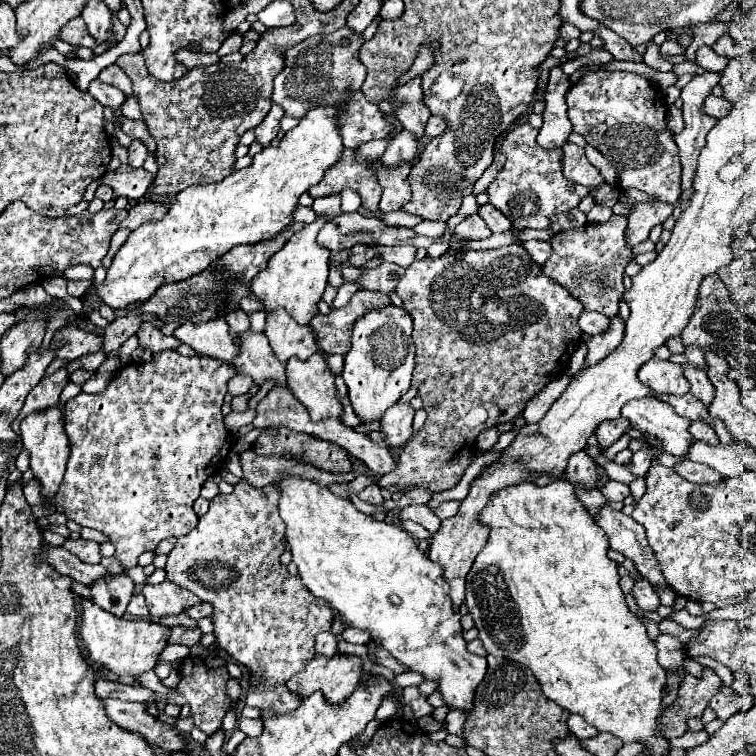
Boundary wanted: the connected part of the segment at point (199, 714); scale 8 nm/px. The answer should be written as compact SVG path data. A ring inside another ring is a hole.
M187 657L181 663L181 683L177 689L171 691L169 695L169 703L177 703L177 705L189 705L191 707L191 717L195 719L195 727L199 727L207 737L215 735L217 731L221 731L221 719L225 717L227 709L233 705L229 695L225 693L225 683L229 681L229 673L225 667L211 671L205 667L205 663L197 657Z

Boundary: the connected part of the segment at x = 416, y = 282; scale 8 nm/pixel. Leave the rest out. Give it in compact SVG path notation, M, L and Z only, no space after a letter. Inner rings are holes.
M511 243L511 245L505 245L505 247L493 249L493 251L467 249L463 253L441 255L439 259L425 257L421 261L415 261L415 263L411 263L405 269L405 273L403 273L399 285L397 285L397 295L403 299L405 309L413 317L413 341L415 341L415 347L417 347L413 385L417 385L419 395L423 399L423 409L427 411L427 421L421 427L421 431L417 431L415 437L411 437L407 441L407 445L403 447L403 451L399 455L399 461L397 461L397 469L393 473L381 477L379 481L385 487L389 487L389 485L397 485L397 487L421 485L421 487L429 489L431 493L441 493L441 491L453 489L461 481L465 469L471 465L471 461L475 457L475 441L477 441L477 435L481 431L485 431L489 427L495 427L499 423L513 421L515 417L519 417L523 413L523 409L525 409L525 405L527 405L529 399L533 399L535 395L539 395L553 379L557 379L557 377L561 377L561 375L567 373L569 357L579 347L581 335L583 335L581 329L579 329L579 325L577 325L577 319L579 319L579 315L583 311L583 305L577 299L573 299L569 295L569 291L565 291L557 281L551 281L549 277L545 277L541 273L541 267L531 261L531 257L527 255L527 251L519 243Z

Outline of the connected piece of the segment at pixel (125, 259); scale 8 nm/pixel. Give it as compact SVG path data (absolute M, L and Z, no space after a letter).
M313 107L295 129L285 133L285 137L279 141L277 147L269 145L261 153L257 153L253 157L253 165L249 165L247 169L239 169L221 183L192 185L177 193L175 203L169 207L167 215L161 221L145 223L129 235L125 245L117 251L113 265L107 269L105 281L101 285L95 285L93 293L85 293L81 297L83 313L77 315L77 319L89 317L89 313L93 309L99 309L101 303L109 305L111 309L127 309L131 303L149 301L149 297L153 297L161 285L183 281L205 271L215 259L225 255L235 245L255 245L281 233L293 221L293 213L297 209L299 197L311 185L317 185L325 175L325 171L343 155L337 115L339 115L339 107Z

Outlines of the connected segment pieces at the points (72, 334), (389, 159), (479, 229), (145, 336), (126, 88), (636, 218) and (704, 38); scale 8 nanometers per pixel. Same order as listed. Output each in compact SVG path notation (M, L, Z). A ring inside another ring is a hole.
M65 327L65 329L57 331L53 341L59 341L59 339L67 341L67 345L57 351L57 357L65 359L65 361L75 361L87 353L97 353L103 347L101 335L87 333L87 331L77 329L77 327Z
M401 131L389 141L389 145L387 145L387 149L385 149L385 153L379 161L381 161L381 165L397 167L397 165L403 165L403 163L413 165L415 159L417 159L417 141L413 139L411 133Z
M475 213L465 217L457 227L455 227L455 235L461 239L487 239L491 235L491 231L487 229L485 221Z
M151 323L141 325L141 329L137 331L137 337L139 337L139 345L141 345L141 347L149 347L153 353L165 351L165 349L175 349L177 345L181 345L175 337L163 335L163 333L161 333L155 325L151 325Z
M109 65L107 69L103 69L101 71L101 81L105 81L105 83L111 83L113 87L117 87L117 89L121 89L127 97L132 94L132 83L129 77L125 77L125 73L117 67L117 65Z
M637 203L633 205L625 231L625 241L629 247L635 247L643 241L649 239L649 231L657 225L663 223L669 215L673 213L673 205L665 205L665 203Z
M701 23L701 25L693 25L691 33L693 33L693 43L687 47L687 57L691 61L695 61L695 51L703 45L713 45L725 31L729 31L731 23Z

